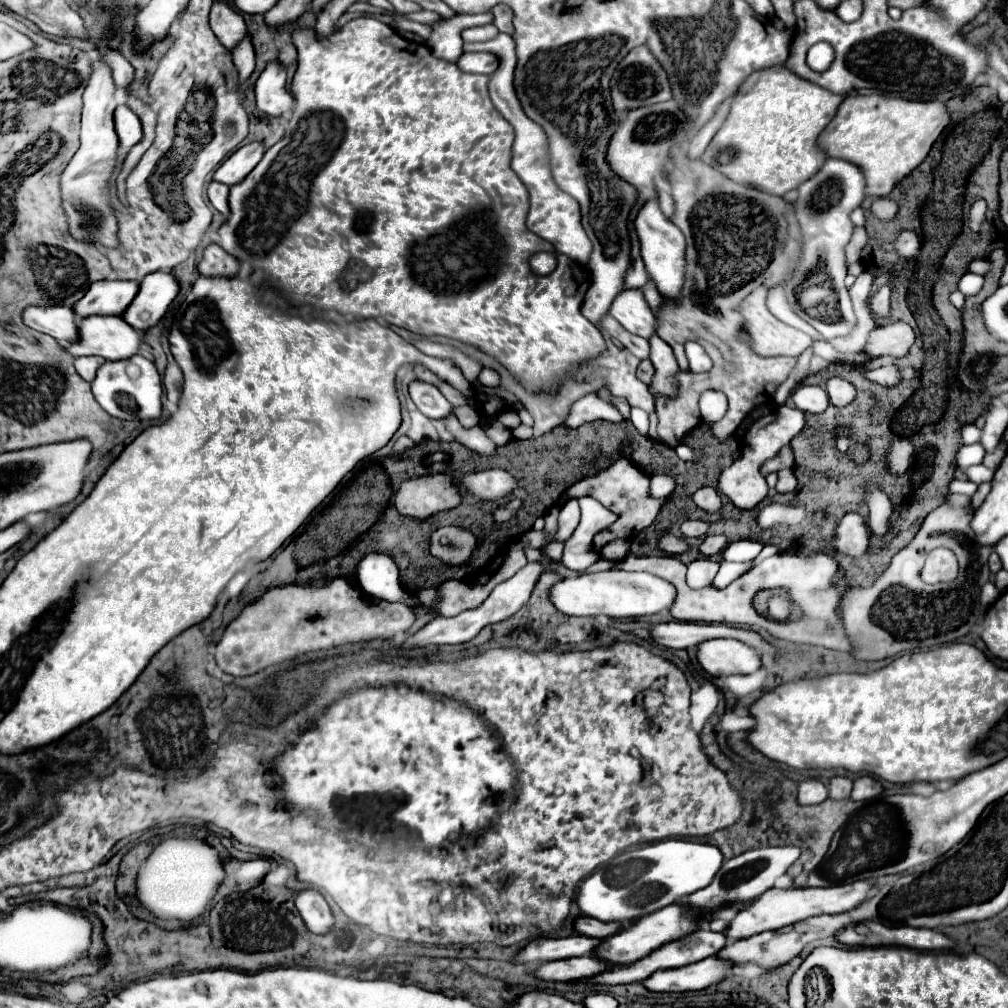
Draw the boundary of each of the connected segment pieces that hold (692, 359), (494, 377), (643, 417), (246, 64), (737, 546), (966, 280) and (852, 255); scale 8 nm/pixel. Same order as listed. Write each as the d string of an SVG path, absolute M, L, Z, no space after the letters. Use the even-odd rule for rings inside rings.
M698 342L686 344L686 356L688 356L692 372L708 372L712 368L710 356L704 352L704 348Z
M484 368L479 374L478 379L482 385L488 387L497 387L500 383L499 374L490 368Z
M632 407L630 420L634 427L644 436L648 436L649 421L647 413L640 408Z
M246 34L242 44L238 44L238 48L234 48L232 60L234 60L234 66L240 72L240 80L246 80L252 74L254 66L256 66L256 54L254 54L254 46L252 46L250 34Z
M736 540L736 542L730 542L724 548L722 556L724 556L724 560L744 562L744 560L756 558L762 548L764 548L764 544L758 544L758 542L752 542L752 540Z
M966 272L966 274L960 278L958 288L960 288L960 292L962 292L964 296L972 296L972 294L976 294L976 292L982 288L982 282L984 282L984 278L982 278L980 274Z
M854 228L852 240L850 240L848 246L846 246L846 258L848 258L848 264L860 260L860 250L864 248L866 240L868 240L868 238L866 238L866 230L864 230L864 228Z

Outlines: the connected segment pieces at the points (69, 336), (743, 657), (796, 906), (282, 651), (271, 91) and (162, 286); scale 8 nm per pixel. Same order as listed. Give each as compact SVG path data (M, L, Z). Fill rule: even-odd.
M30 306L22 312L22 320L26 326L44 332L60 342L76 340L76 324L78 318L74 316L72 308L68 306Z
M708 640L698 646L698 662L712 676L752 674L762 668L760 654L738 640Z
M858 880L850 884L836 884L828 888L802 888L802 886L788 886L788 888L770 888L760 896L760 900L754 900L746 904L738 914L732 918L730 926L726 928L726 938L728 940L738 940L738 938L748 938L766 930L778 930L782 926L796 924L800 920L806 920L810 916L820 916L820 914L838 914L856 908L868 894L870 890L868 880Z
M336 578L328 582L324 588L304 588L304 586L282 586L268 590L260 600L246 606L242 614L230 622L222 640L216 644L216 662L218 666L232 676L252 676L260 670L282 664L286 660L294 660L306 652L330 650L346 644L362 644L370 640L392 640L398 634L404 634L414 624L412 608L398 602L386 602L372 596L366 596L356 584L346 578Z
M270 62L256 82L258 110L268 116L282 116L294 108L294 96L286 88L286 68L278 62Z
M170 272L148 274L138 288L138 296L130 302L130 308L122 312L120 318L128 320L134 330L148 330L158 324L166 314L170 302L176 298L180 286Z

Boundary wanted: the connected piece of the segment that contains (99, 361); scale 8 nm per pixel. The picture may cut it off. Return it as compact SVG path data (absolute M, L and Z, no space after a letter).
M84 356L84 358L76 358L76 360L74 360L76 372L78 372L84 380L88 380L88 382L94 380L96 370L98 370L98 366L102 366L102 364L104 364L104 358L98 358L98 356Z

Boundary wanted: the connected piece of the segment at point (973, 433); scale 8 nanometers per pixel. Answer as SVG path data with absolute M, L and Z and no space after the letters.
M964 424L962 426L962 442L964 444L976 444L976 442L980 442L980 430L974 424Z

